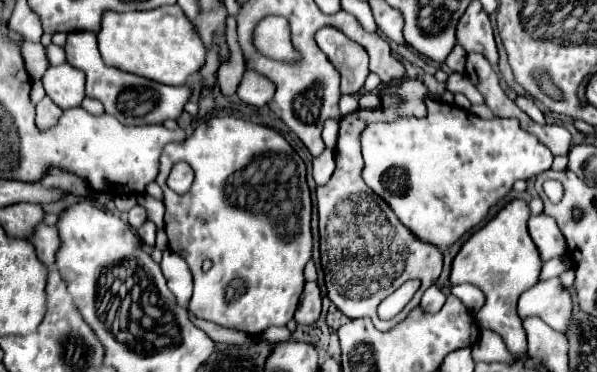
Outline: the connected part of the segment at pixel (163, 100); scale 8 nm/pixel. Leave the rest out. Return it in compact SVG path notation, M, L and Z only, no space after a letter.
M81 30L81 32L67 34L67 42L65 42L63 48L65 48L65 54L67 54L67 64L83 70L85 76L87 76L85 94L89 98L101 100L101 104L105 106L105 112L115 116L119 122L123 122L127 126L161 124L167 118L175 120L175 118L179 118L185 102L191 96L191 90L187 86L165 86L165 84L157 84L153 80L123 72L119 68L107 66L101 58L99 48L97 48L95 32Z

